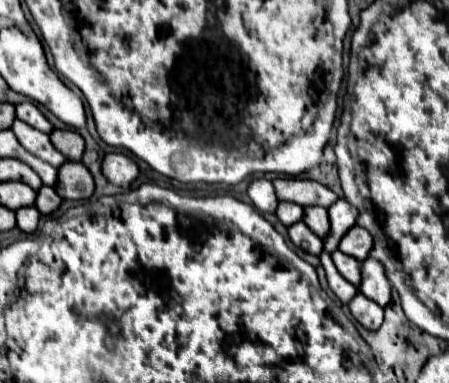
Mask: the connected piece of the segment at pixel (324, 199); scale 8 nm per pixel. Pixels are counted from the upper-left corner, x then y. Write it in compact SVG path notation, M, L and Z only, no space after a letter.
M277 177L273 179L273 187L275 187L275 195L281 201L293 201L301 207L307 205L321 205L321 207L329 207L337 201L337 195L313 181L313 179L297 179L297 177Z

